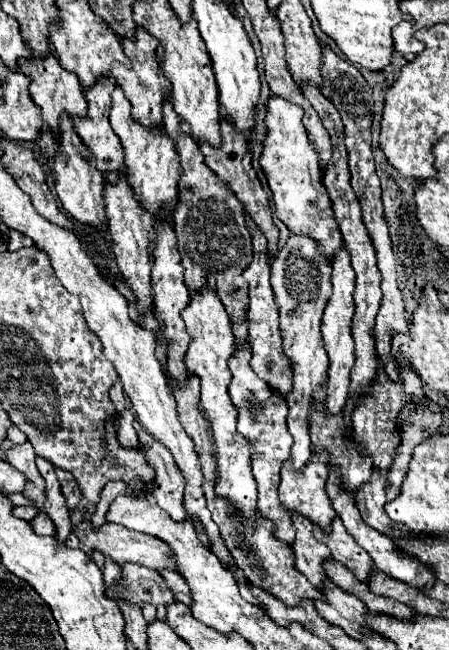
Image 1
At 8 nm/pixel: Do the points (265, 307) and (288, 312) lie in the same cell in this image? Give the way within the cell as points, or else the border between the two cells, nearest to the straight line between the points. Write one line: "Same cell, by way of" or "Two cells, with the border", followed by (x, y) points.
Two cells, with the border (270, 263), (270, 281), (274, 290), (275, 302), (278, 306), (279, 328), (281, 329), (283, 339), (282, 351), (290, 362), (291, 367)

